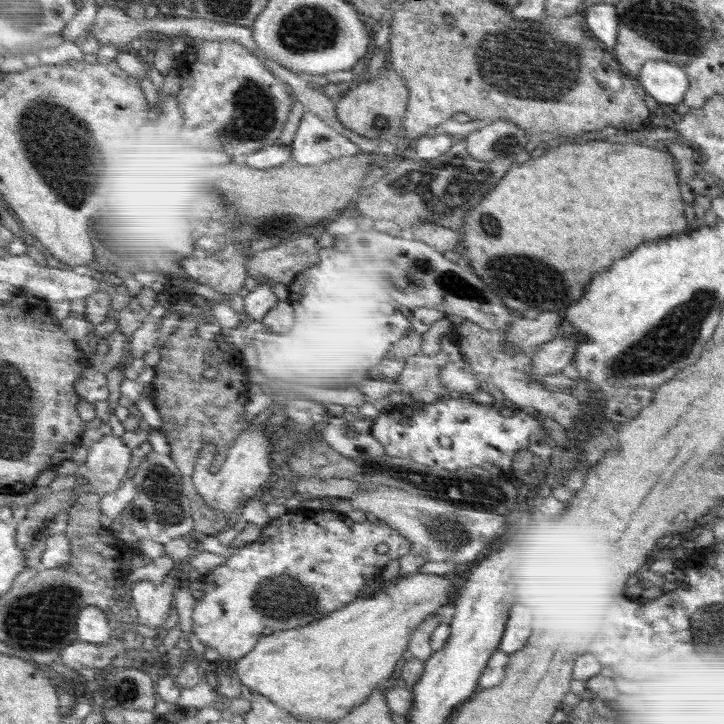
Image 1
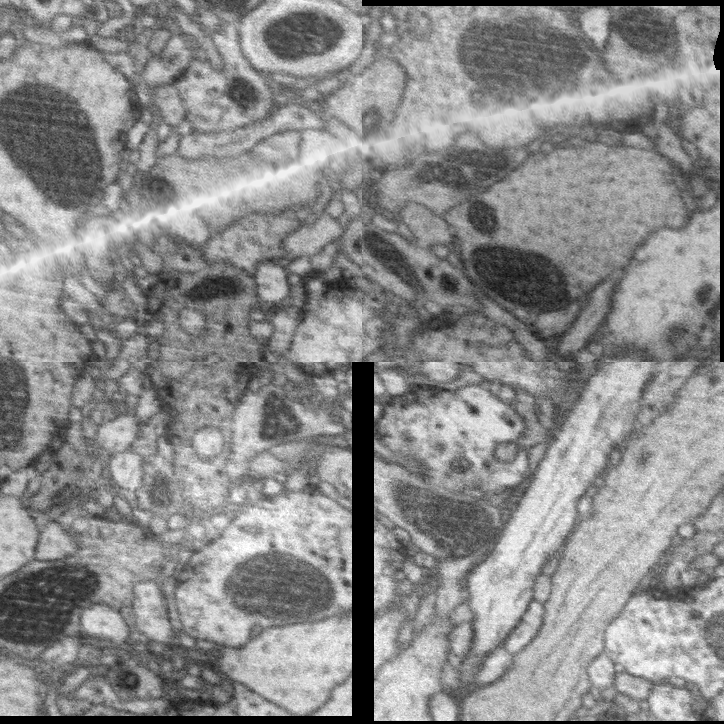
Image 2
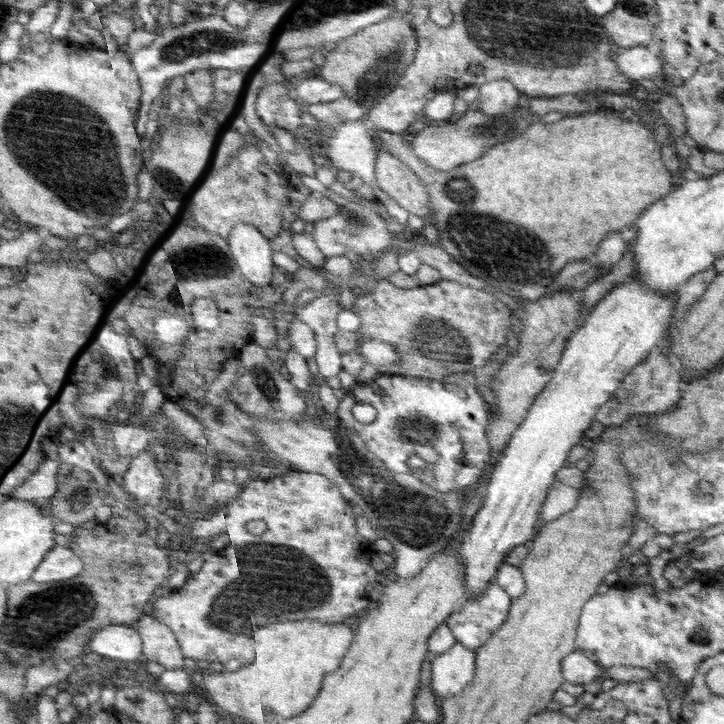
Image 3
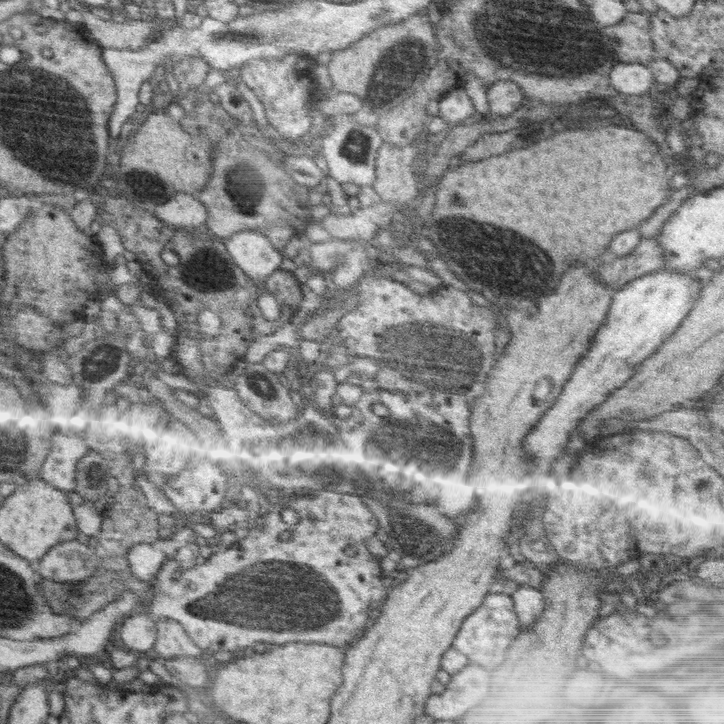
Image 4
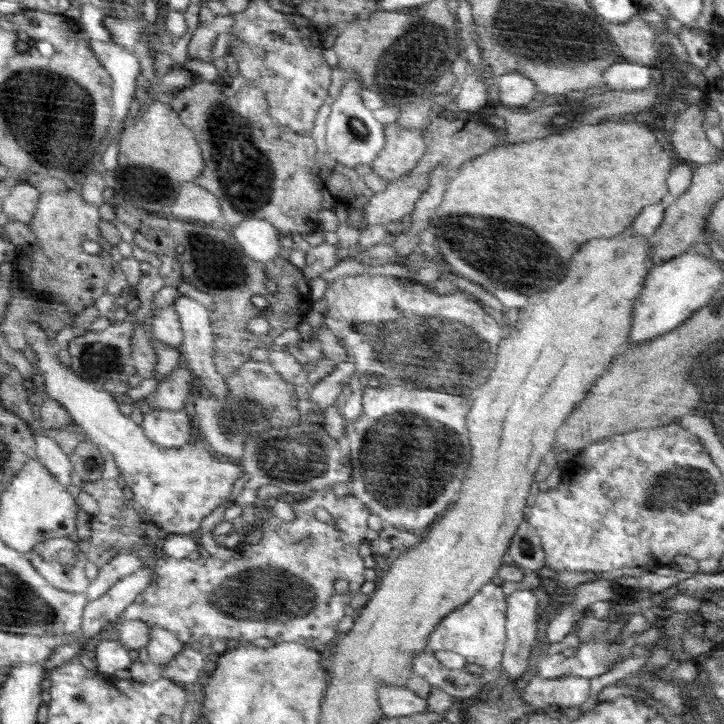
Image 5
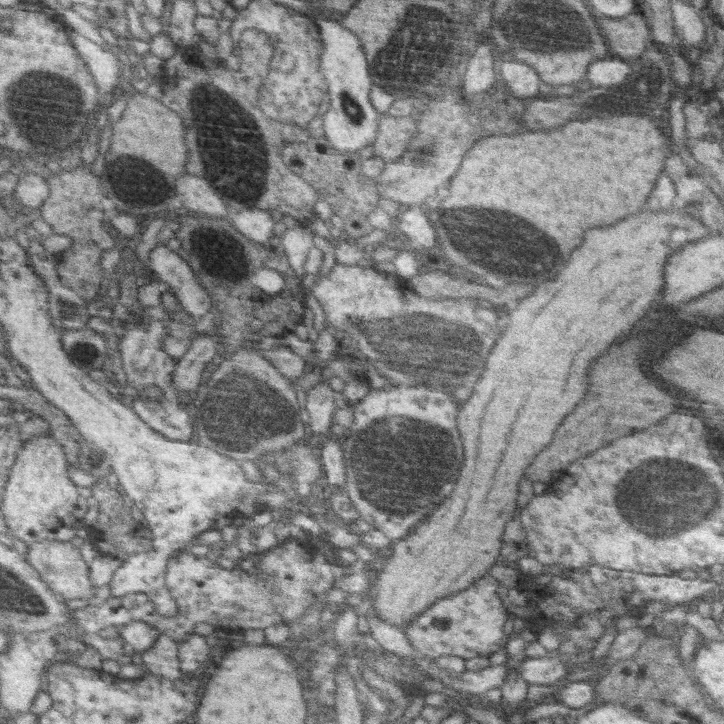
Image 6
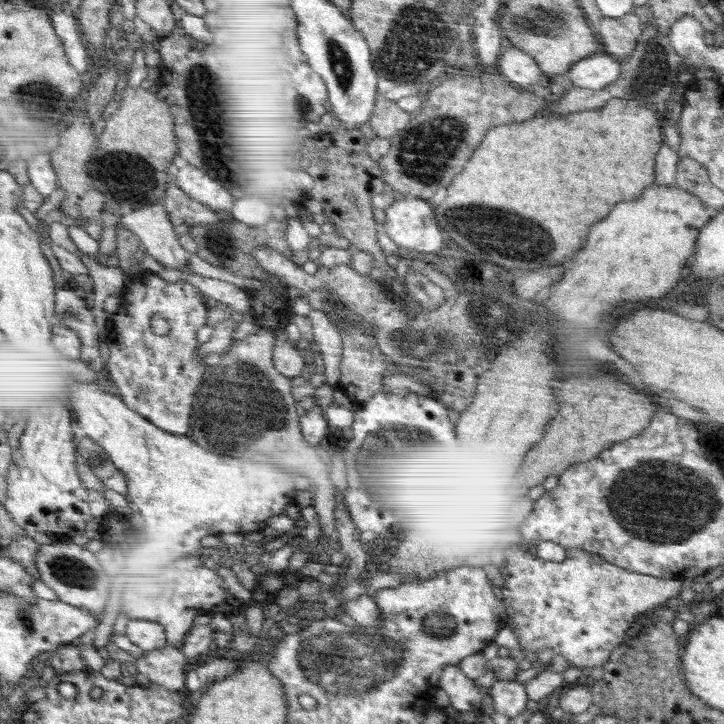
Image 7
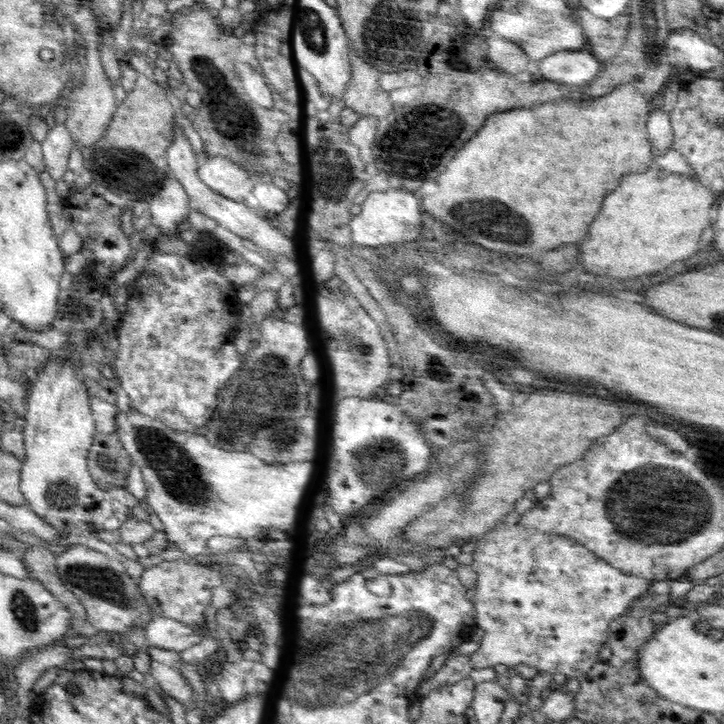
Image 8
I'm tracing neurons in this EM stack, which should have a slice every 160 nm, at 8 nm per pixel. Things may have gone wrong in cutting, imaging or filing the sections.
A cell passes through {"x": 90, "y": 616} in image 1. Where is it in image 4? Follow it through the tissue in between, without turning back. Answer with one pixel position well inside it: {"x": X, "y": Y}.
{"x": 139, "y": 634}

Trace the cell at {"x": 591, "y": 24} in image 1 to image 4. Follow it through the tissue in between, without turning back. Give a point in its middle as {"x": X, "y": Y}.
{"x": 606, "y": 9}

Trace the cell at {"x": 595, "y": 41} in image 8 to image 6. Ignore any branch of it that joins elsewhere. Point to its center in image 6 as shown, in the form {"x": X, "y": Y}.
{"x": 629, "y": 36}

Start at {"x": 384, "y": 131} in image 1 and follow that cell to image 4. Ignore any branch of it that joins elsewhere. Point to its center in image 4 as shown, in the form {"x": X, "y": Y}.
{"x": 387, "y": 67}

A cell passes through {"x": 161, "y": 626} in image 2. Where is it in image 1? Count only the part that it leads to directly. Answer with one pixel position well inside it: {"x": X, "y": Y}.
{"x": 154, "y": 602}

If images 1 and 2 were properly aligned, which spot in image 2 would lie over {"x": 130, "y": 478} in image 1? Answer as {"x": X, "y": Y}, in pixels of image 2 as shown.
{"x": 126, "y": 468}

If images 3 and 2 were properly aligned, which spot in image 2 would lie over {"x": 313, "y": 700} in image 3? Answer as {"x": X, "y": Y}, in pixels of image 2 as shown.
{"x": 317, "y": 706}

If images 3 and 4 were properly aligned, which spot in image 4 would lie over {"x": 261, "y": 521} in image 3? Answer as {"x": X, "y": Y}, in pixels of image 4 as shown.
{"x": 279, "y": 539}

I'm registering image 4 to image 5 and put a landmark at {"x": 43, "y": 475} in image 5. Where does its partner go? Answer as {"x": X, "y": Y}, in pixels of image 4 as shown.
{"x": 51, "y": 476}

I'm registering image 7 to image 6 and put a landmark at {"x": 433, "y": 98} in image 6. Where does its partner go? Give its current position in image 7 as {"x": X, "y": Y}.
{"x": 433, "y": 98}

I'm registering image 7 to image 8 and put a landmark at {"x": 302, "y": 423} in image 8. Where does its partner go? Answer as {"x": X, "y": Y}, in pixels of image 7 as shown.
{"x": 276, "y": 421}

